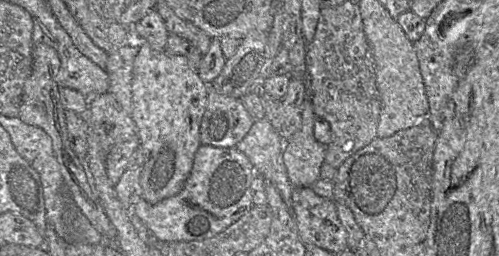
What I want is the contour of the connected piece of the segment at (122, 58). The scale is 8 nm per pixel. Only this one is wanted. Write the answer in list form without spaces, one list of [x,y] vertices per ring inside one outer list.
[[[127,44],[108,54],[105,71],[109,78],[109,90],[126,114],[132,117],[132,80],[134,60],[140,47]]]

